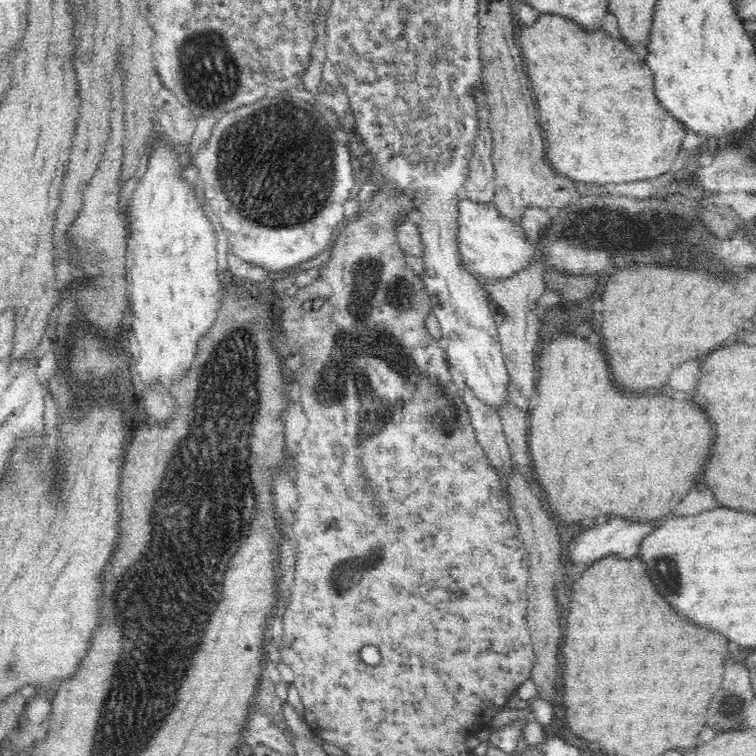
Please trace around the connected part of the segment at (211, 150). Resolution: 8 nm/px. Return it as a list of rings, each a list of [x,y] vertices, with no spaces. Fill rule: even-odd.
[[[286,94],[268,96],[256,103],[240,106],[240,108],[236,108],[232,112],[226,112],[226,114],[222,115],[222,118],[216,121],[213,127],[214,130],[212,130],[206,146],[203,146],[192,155],[190,164],[198,168],[198,185],[202,187],[210,208],[218,217],[227,235],[228,252],[239,256],[242,260],[250,262],[250,264],[260,266],[260,268],[269,271],[272,276],[277,276],[279,271],[292,270],[292,266],[299,266],[301,262],[316,257],[332,245],[338,229],[347,221],[344,217],[345,210],[343,206],[355,184],[352,177],[352,170],[355,167],[354,155],[349,152],[348,144],[335,134],[334,127],[328,123],[326,116],[320,113],[318,107],[313,104],[313,100],[310,102],[292,100]]]

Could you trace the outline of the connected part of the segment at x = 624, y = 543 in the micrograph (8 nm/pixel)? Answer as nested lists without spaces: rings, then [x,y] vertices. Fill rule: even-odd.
[[[614,518],[609,520],[602,525],[591,525],[589,529],[584,531],[584,534],[579,534],[576,540],[572,542],[564,542],[564,554],[563,560],[570,561],[572,566],[575,566],[579,571],[588,568],[596,561],[607,558],[611,555],[616,555],[620,559],[632,559],[640,551],[640,542],[642,539],[652,532],[656,527],[660,526],[661,521],[650,521],[648,522],[628,522],[622,520],[622,518]]]

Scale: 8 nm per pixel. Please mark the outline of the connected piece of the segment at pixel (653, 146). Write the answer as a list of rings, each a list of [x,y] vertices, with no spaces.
[[[541,14],[536,19],[536,22],[529,27],[523,27],[520,36],[521,42],[521,55],[524,59],[525,71],[528,72],[528,78],[530,78],[530,86],[532,86],[532,92],[536,96],[536,102],[538,102],[538,108],[540,108],[540,122],[539,126],[542,126],[541,132],[545,138],[545,158],[551,165],[554,171],[557,171],[560,175],[566,178],[572,178],[572,180],[580,180],[580,182],[596,182],[596,184],[622,184],[622,182],[634,182],[634,180],[648,180],[648,178],[656,178],[664,172],[668,172],[674,164],[674,160],[678,158],[678,152],[680,152],[680,144],[686,136],[688,129],[684,126],[680,126],[680,121],[676,122],[676,118],[672,118],[658,102],[656,102],[656,96],[654,96],[654,86],[652,86],[652,72],[648,70],[648,65],[642,59],[636,56],[634,50],[630,50],[632,46],[629,46],[623,38],[614,38],[612,36],[606,36],[603,30],[596,30],[592,32],[584,32],[580,30],[578,25],[569,18],[563,16],[556,16],[555,14]]]

